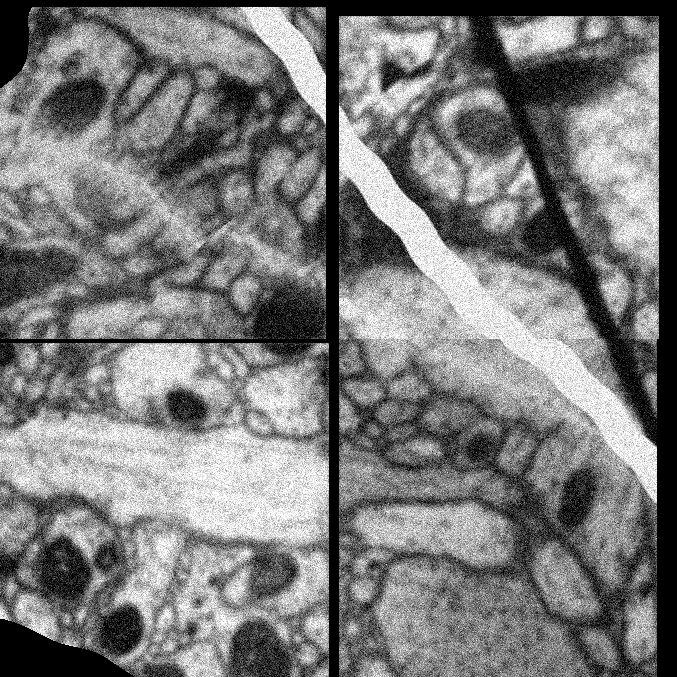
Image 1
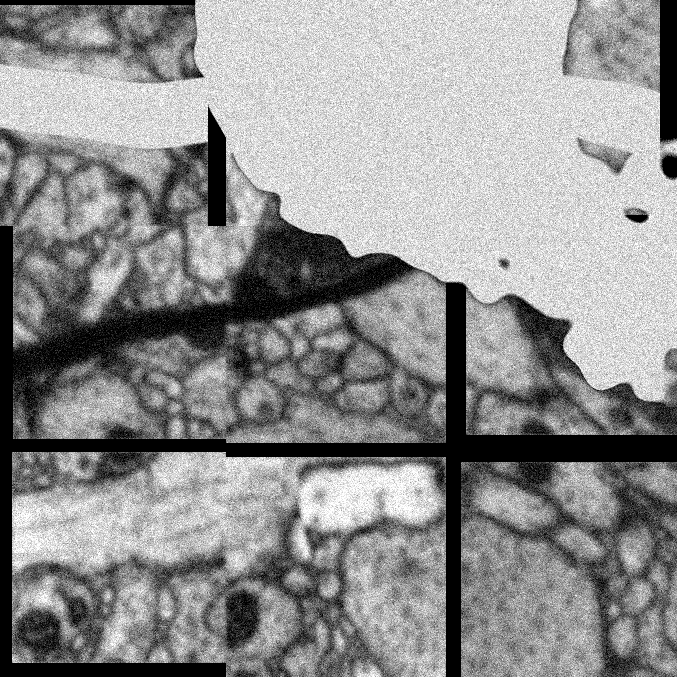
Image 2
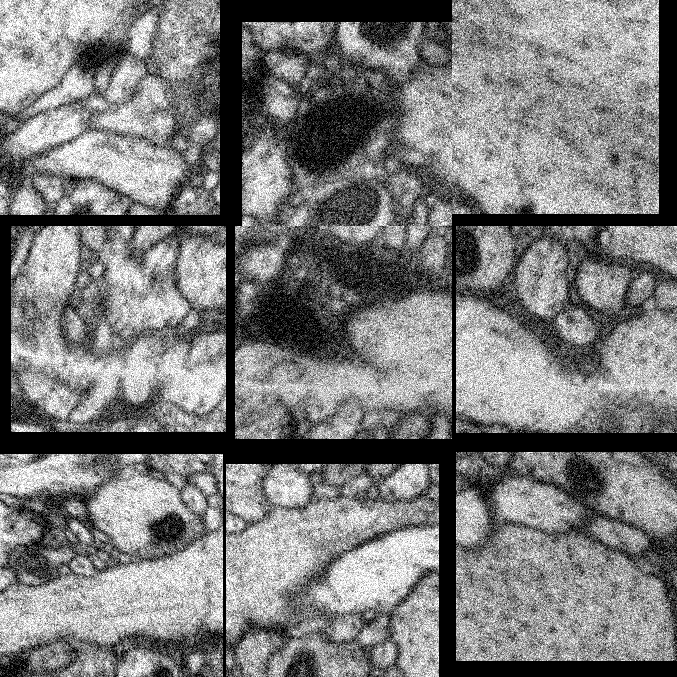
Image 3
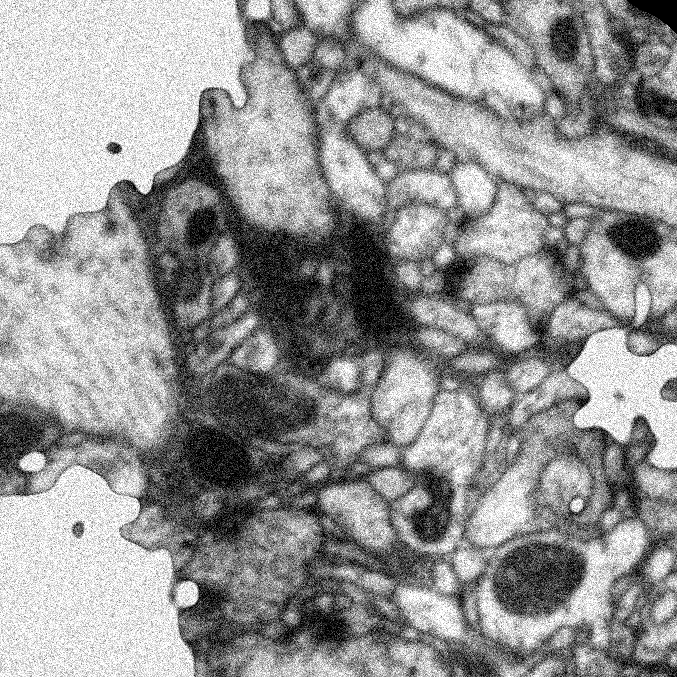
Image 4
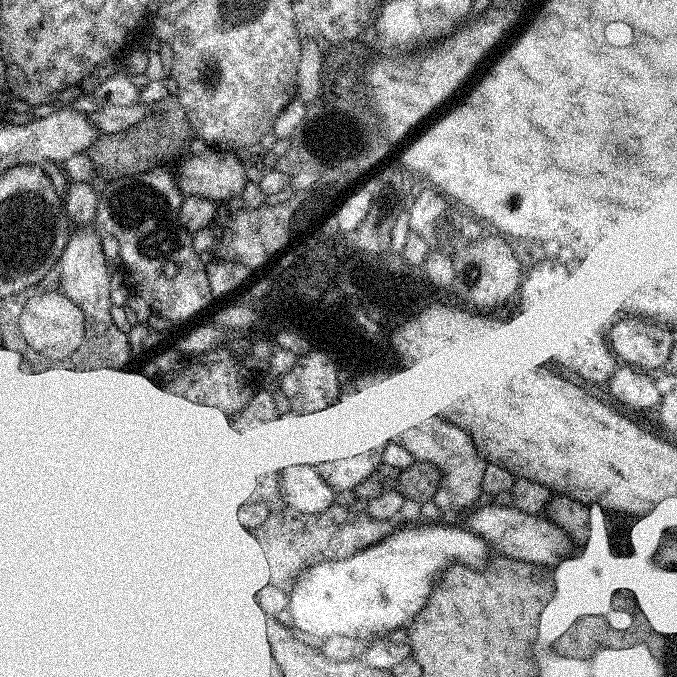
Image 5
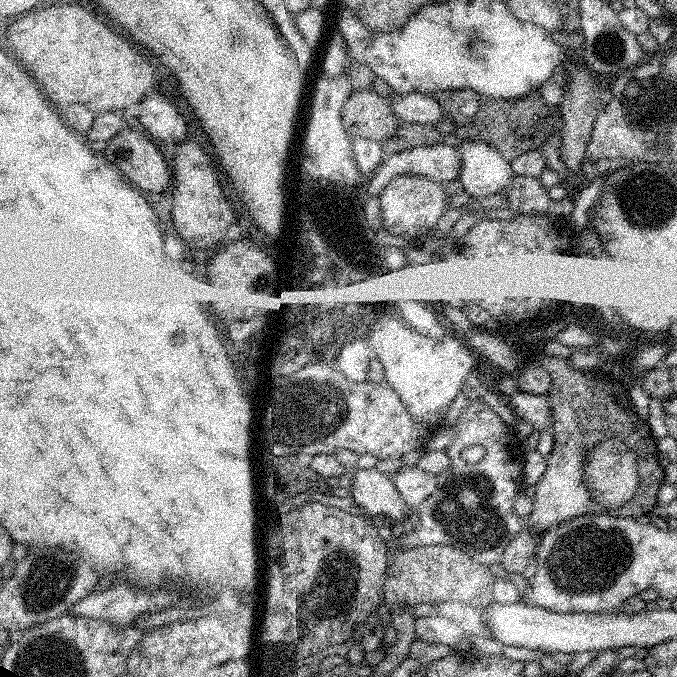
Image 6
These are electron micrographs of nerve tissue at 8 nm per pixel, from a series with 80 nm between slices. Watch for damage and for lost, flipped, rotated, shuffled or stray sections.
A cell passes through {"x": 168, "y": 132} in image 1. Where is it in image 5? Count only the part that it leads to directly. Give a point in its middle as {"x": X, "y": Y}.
{"x": 82, "y": 275}

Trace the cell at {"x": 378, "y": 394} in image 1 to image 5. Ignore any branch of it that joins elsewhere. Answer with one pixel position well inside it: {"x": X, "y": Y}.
{"x": 342, "y": 473}

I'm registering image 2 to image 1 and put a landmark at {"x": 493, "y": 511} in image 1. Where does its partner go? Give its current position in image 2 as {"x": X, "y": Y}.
{"x": 433, "y": 472}

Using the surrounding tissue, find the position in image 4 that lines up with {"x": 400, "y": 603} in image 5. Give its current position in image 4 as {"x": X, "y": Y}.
{"x": 459, "y": 36}

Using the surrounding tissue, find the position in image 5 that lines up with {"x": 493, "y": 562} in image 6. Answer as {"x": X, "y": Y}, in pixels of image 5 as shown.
{"x": 100, "y": 185}

